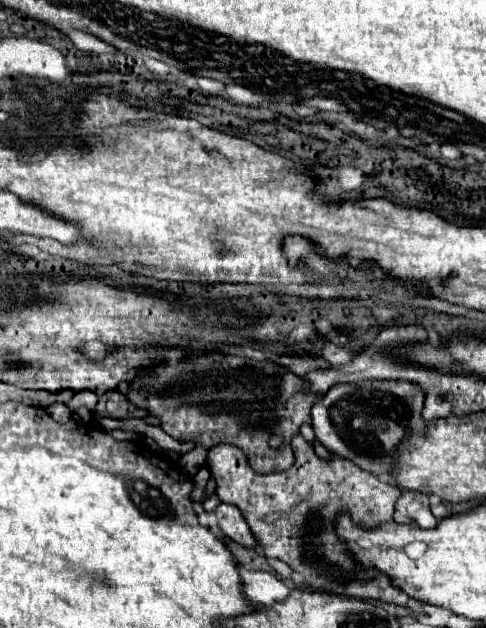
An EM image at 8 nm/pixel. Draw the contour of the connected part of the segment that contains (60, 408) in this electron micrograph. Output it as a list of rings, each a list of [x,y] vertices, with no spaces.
[[[54,403],[47,408],[47,412],[51,414],[51,417],[59,422],[66,423],[72,418],[72,411],[68,410],[67,406],[62,403]]]

